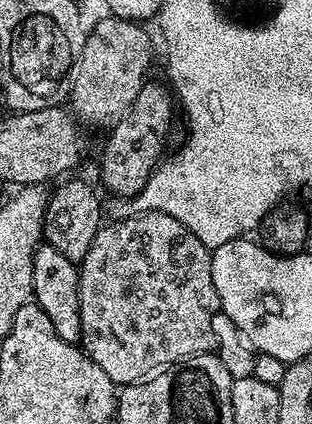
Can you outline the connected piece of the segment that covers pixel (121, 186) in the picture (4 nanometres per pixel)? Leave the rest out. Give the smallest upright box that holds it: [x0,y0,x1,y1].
[99,81,173,200]

